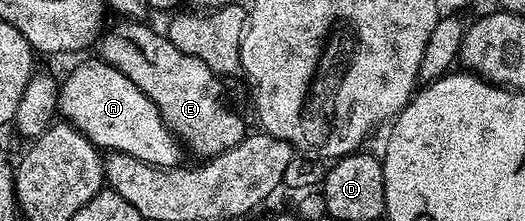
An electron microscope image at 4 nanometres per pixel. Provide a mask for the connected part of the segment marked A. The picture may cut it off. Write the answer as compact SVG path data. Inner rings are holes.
M99 58L80 64L59 85L59 115L74 125L92 144L108 152L130 154L159 168L174 168L181 163L182 145L164 125L154 102L114 66Z

